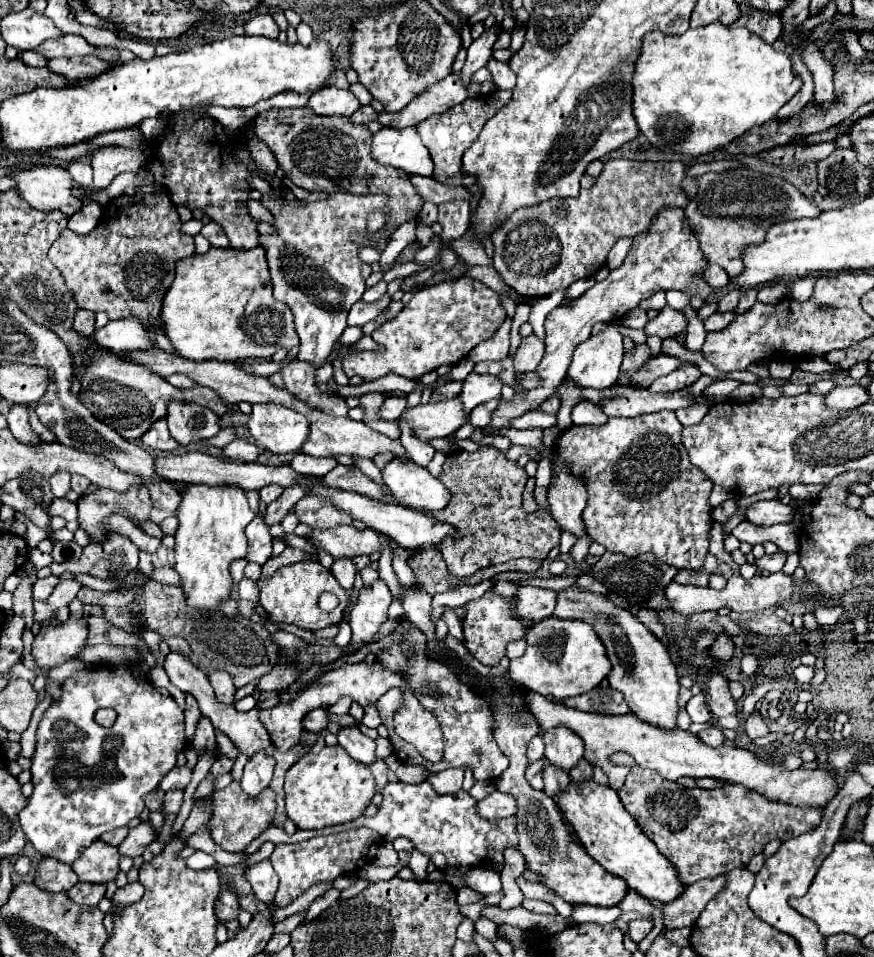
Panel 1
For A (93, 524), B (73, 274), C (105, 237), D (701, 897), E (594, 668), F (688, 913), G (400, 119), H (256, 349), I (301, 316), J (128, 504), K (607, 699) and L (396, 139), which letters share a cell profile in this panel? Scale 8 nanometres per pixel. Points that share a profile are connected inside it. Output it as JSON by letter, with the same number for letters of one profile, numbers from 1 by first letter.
{"A":1,"B":2,"C":2,"D":3,"E":4,"F":3,"G":5,"H":6,"I":7,"J":1,"K":8,"L":9}

